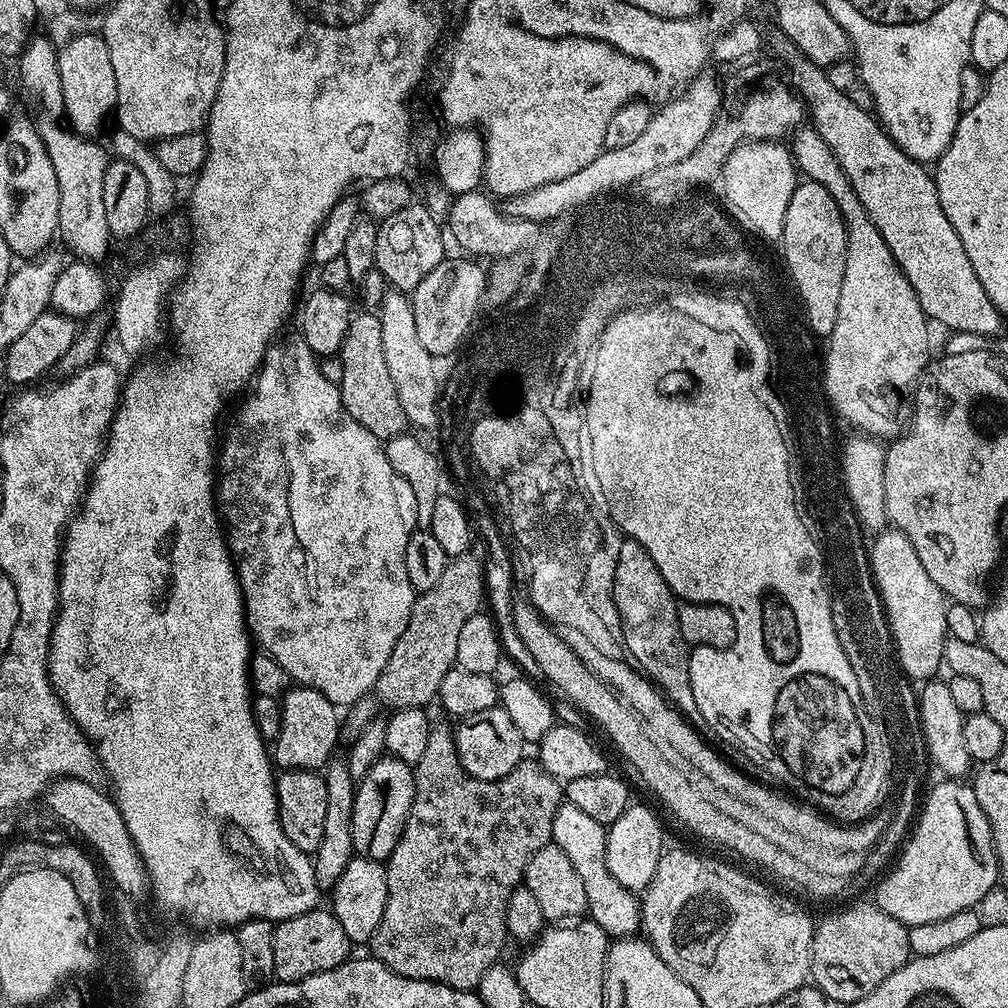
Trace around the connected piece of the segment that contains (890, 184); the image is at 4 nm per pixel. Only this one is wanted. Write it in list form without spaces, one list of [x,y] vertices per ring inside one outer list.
[[[783,38],[777,39],[776,52],[788,63],[788,76],[790,87],[800,97],[803,107],[806,109],[806,116],[810,119],[811,127],[830,146],[830,154],[838,158],[838,166],[850,178],[850,186],[854,186],[854,194],[858,194],[858,202],[866,210],[870,222],[878,226],[878,234],[886,242],[890,254],[898,262],[900,271],[914,286],[914,294],[922,306],[925,316],[929,321],[945,324],[952,332],[969,332],[970,334],[982,334],[989,338],[996,338],[1001,335],[1000,327],[1006,324],[1005,317],[990,302],[982,282],[978,282],[978,274],[974,274],[974,266],[970,266],[970,258],[966,258],[966,250],[962,250],[962,238],[950,226],[950,218],[942,210],[942,202],[938,202],[938,190],[931,171],[928,172],[923,163],[910,158],[899,148],[888,133],[881,127],[880,121],[868,108],[854,106],[842,90],[830,86],[830,78],[827,71],[820,68],[810,58],[806,58],[794,45]]]

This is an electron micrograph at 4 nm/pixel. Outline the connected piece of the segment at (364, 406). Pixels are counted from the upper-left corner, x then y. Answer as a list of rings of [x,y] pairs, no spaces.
[[[360,310],[353,315],[338,355],[342,362],[342,382],[338,387],[350,418],[366,426],[366,430],[370,430],[370,434],[382,442],[405,435],[409,423],[403,413],[394,381],[390,378],[389,367],[386,366],[382,350],[382,322],[375,311]]]

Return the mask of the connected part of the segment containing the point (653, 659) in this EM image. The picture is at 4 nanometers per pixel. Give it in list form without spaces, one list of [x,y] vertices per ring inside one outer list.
[[[627,538],[621,539],[619,547],[613,598],[621,618],[620,633],[635,667],[660,689],[672,707],[700,733],[707,744],[715,745],[718,740],[716,731],[708,725],[706,718],[702,718],[698,702],[694,702],[694,690],[690,690],[690,645],[682,638],[682,630],[678,626],[677,597],[672,595],[658,566],[654,566],[654,558],[650,558],[646,546]]]

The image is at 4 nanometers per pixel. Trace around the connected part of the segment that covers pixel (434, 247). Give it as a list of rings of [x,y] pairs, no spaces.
[[[423,203],[407,204],[398,210],[398,214],[390,214],[390,218],[379,221],[374,251],[375,271],[382,273],[395,291],[411,294],[430,270],[444,263],[443,235],[441,221],[435,220]]]

